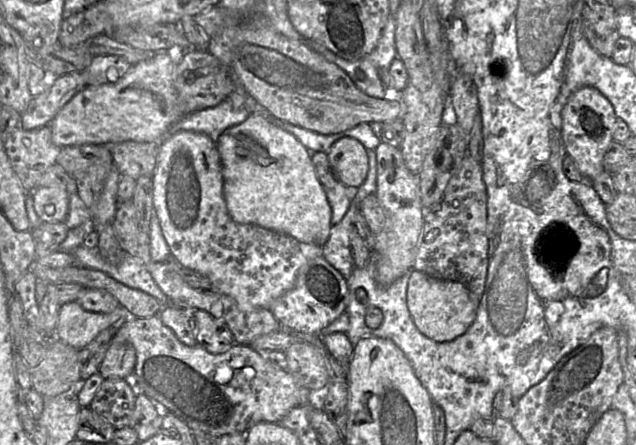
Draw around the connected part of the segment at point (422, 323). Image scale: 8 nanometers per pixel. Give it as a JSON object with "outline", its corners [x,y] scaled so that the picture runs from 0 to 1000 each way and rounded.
{"outline":[[[646,607],[640,688],[651,728],[665,753],[686,769],[708,769],[730,751],[744,726],[753,681],[723,634],[687,627]]]}

